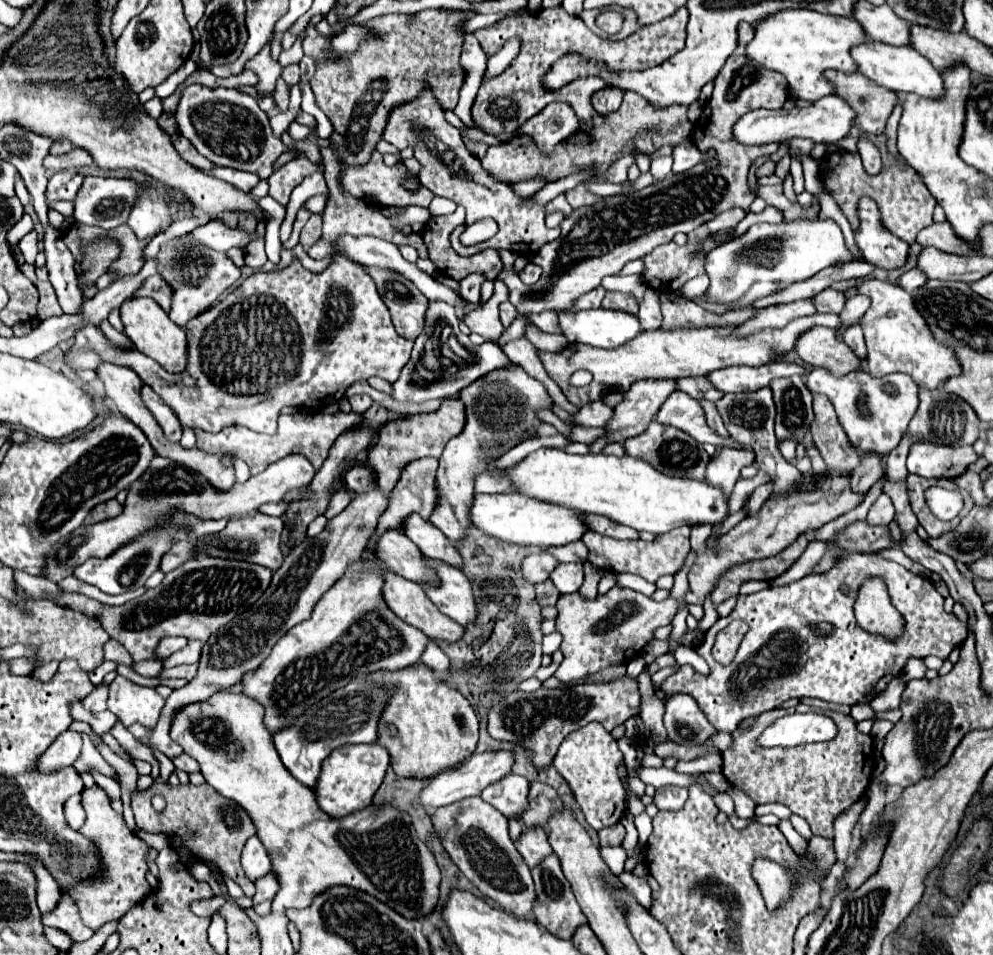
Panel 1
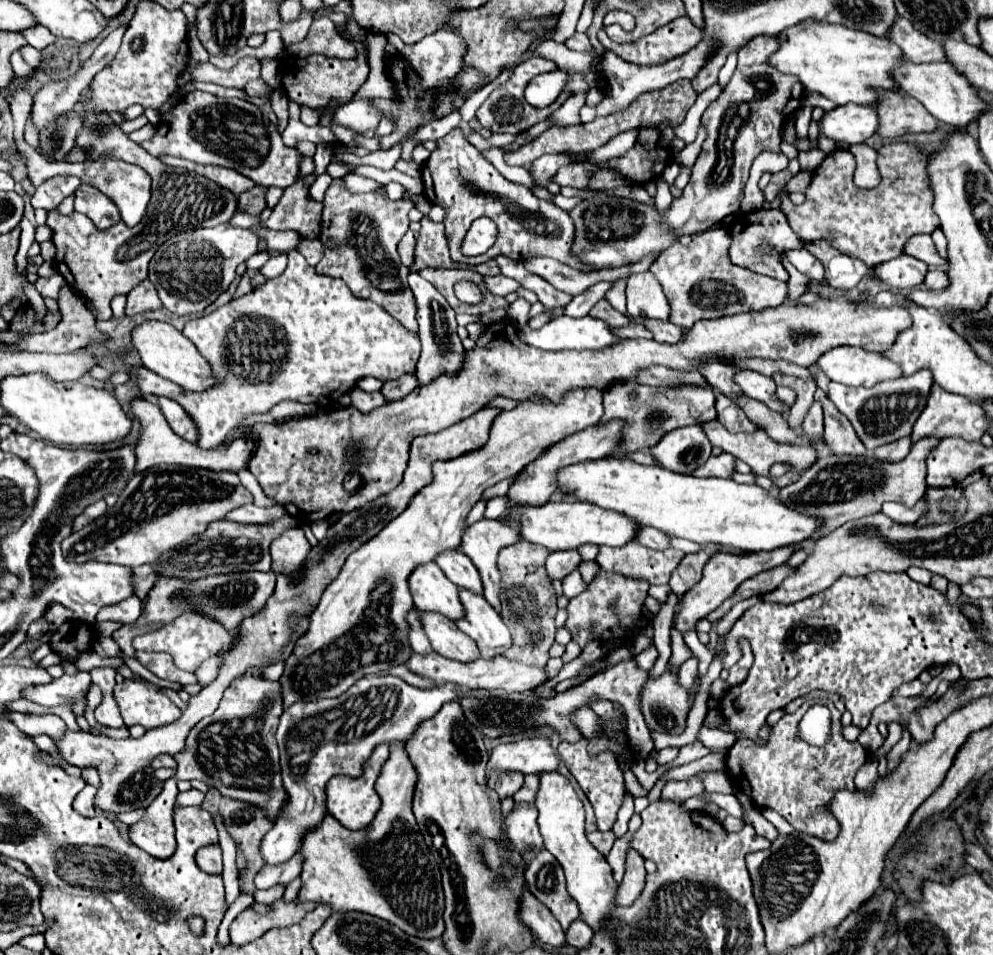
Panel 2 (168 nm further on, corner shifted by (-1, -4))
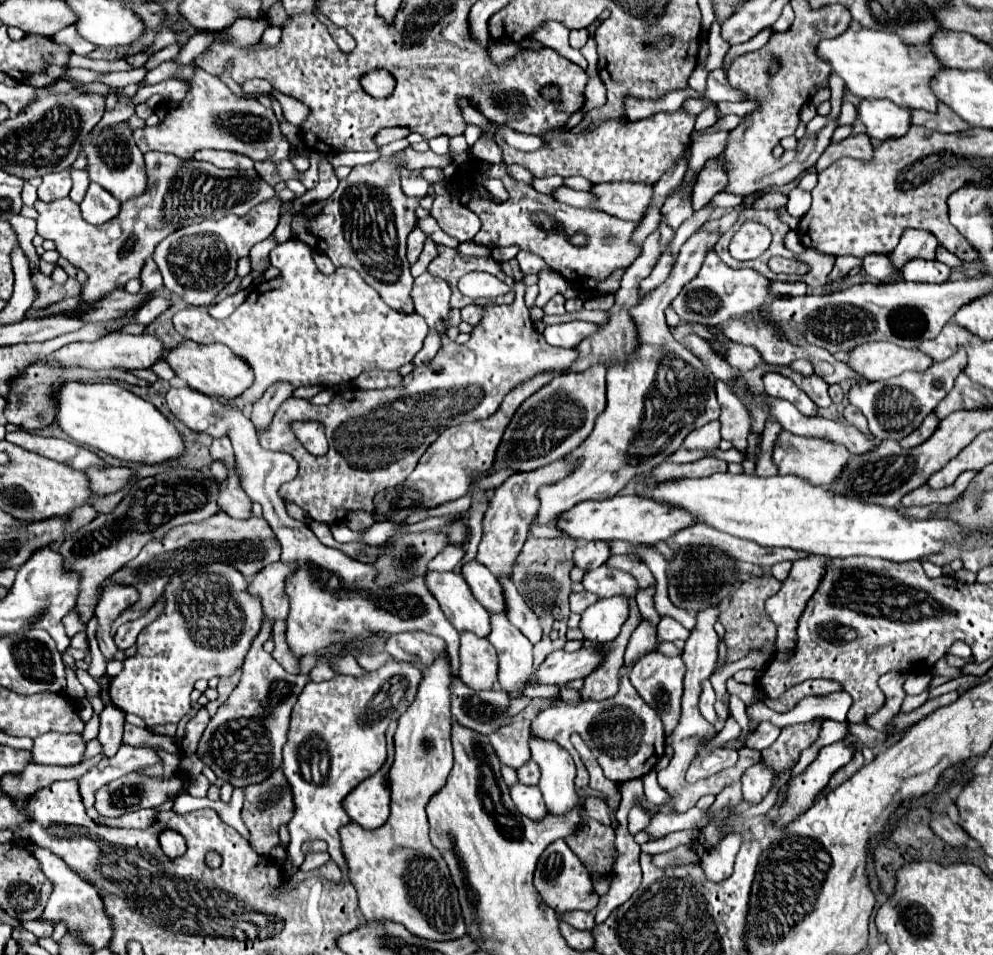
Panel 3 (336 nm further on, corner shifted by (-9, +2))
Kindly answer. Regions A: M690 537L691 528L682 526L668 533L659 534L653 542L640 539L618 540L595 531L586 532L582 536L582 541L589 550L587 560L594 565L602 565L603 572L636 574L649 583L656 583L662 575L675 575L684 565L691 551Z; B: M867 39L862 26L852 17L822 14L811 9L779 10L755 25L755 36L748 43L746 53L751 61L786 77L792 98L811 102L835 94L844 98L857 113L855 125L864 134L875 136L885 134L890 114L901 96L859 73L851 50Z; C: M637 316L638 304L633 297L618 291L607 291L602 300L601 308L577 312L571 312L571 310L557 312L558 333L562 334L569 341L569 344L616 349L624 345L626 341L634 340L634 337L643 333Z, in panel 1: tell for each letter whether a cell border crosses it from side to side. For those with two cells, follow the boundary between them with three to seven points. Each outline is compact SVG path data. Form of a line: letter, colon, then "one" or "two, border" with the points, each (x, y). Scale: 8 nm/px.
A: one
B: two, border (858, 72), (828, 69), (824, 75), (834, 88), (835, 93)
C: two, border (601, 308), (617, 309), (636, 316)

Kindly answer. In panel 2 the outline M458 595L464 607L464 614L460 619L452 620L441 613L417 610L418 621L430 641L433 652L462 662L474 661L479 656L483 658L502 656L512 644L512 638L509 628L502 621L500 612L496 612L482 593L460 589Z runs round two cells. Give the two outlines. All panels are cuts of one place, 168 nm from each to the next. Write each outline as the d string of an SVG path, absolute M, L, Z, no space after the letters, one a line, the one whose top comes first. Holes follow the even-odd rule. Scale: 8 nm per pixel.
M460 589L458 595L464 614L454 620L455 626L475 641L483 658L502 656L512 644L512 638L500 612L496 612L482 593Z
M417 610L418 621L427 635L433 652L454 661L474 661L480 656L475 641L462 633L454 620L444 617L441 613Z

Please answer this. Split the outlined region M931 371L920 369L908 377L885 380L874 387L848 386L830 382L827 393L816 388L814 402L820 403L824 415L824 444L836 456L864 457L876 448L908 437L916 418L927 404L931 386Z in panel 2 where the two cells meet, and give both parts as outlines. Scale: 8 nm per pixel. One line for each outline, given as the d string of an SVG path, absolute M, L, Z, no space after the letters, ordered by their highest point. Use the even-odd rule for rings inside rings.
M920 369L908 377L900 376L898 379L885 380L869 388L830 382L826 394L841 414L851 422L865 450L873 453L879 446L891 444L911 434L912 425L923 412L933 384L931 371Z
M816 388L814 402L820 403L824 415L824 444L828 452L836 456L864 457L865 450L862 441L848 421L827 394Z

